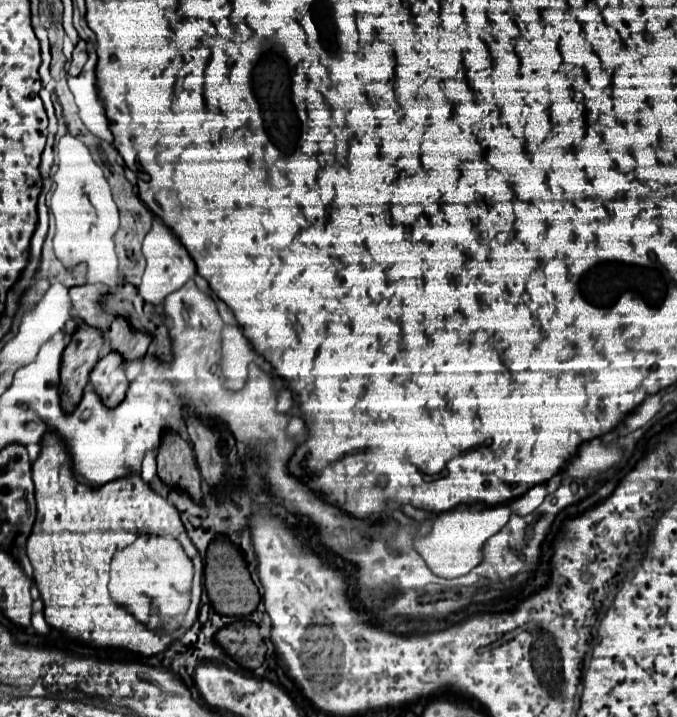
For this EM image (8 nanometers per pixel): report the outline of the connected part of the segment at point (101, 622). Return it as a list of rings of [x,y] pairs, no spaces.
[[[54,434],[44,436],[40,456],[32,466],[32,478],[38,514],[26,552],[34,568],[34,582],[40,590],[44,618],[50,628],[80,638],[76,642],[90,644],[92,648],[122,648],[140,656],[150,656],[146,652],[146,626],[116,604],[108,592],[110,560],[114,552],[130,546],[142,534],[180,540],[186,556],[192,560],[192,602],[180,630],[188,630],[194,624],[202,594],[202,558],[186,536],[178,510],[166,498],[144,484],[138,474],[108,482],[102,488],[90,488],[74,476],[70,456],[62,440]]]

